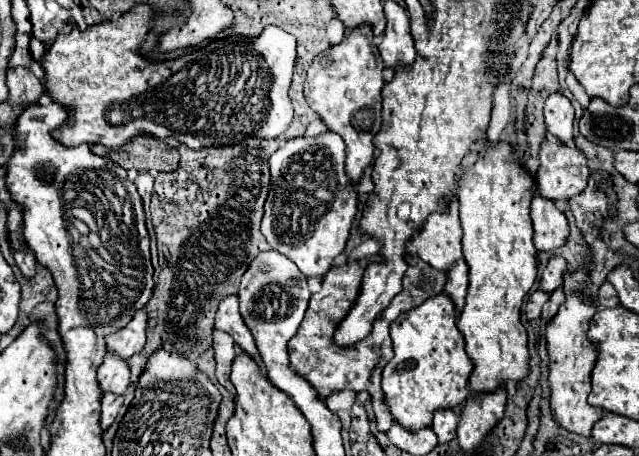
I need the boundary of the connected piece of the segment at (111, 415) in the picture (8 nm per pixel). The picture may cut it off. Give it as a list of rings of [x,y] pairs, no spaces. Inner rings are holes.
[[[103,394],[103,400],[101,400],[101,428],[103,430],[107,430],[113,424],[113,420],[117,418],[121,406],[123,406],[123,396]]]

